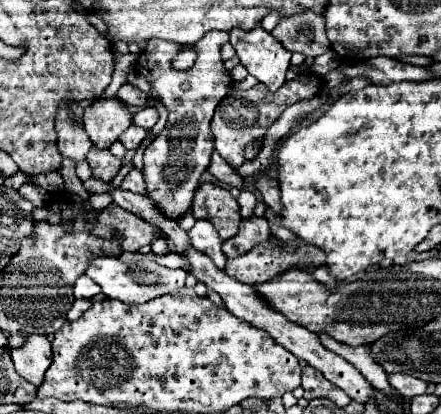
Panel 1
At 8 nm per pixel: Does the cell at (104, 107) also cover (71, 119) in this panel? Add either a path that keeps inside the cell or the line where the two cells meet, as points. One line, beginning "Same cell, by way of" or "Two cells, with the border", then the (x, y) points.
Two cells, with the border (93, 146), (91, 139), (88, 137), (88, 132), (85, 132), (82, 117), (84, 109), (90, 106), (94, 99)

